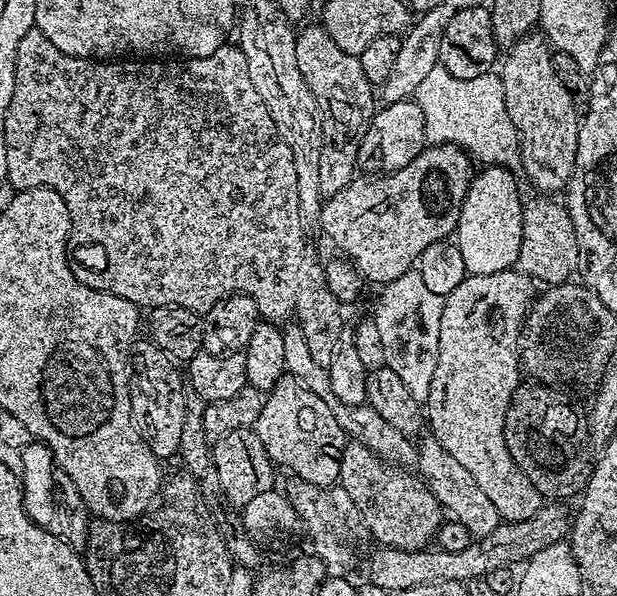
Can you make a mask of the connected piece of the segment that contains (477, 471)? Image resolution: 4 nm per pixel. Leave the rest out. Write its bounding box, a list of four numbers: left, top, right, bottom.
[424,270,544,522]

